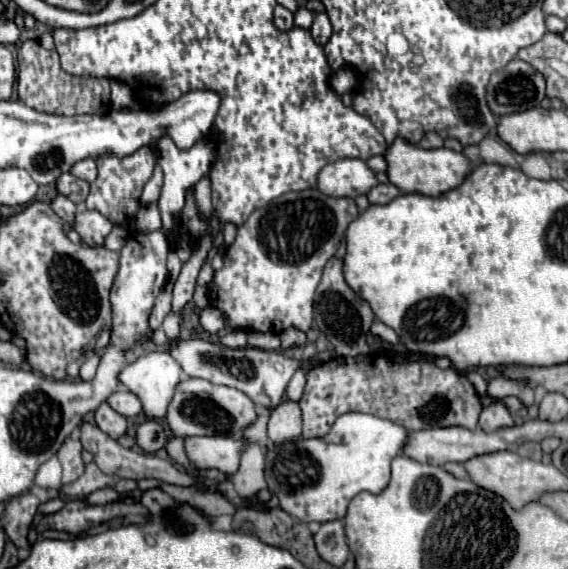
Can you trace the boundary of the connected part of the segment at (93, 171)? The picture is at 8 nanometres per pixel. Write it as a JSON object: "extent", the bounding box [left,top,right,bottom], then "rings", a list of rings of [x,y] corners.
{"extent":[69,157,97,181],"rings":[[[87,157],[87,159],[83,159],[83,161],[77,161],[73,167],[71,167],[71,171],[69,171],[71,175],[75,175],[75,177],[79,177],[79,179],[85,179],[85,181],[95,181],[95,177],[97,177],[97,165],[95,165],[95,159],[91,159],[91,157]]]}

